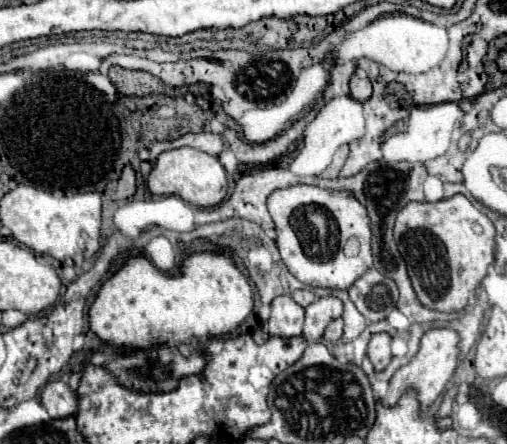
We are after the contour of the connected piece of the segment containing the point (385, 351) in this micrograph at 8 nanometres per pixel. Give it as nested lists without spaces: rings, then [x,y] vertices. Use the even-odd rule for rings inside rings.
[[[386,332],[372,336],[372,340],[368,344],[368,358],[370,358],[376,372],[382,372],[388,366],[390,358],[392,358],[390,344],[392,344],[392,338]]]

